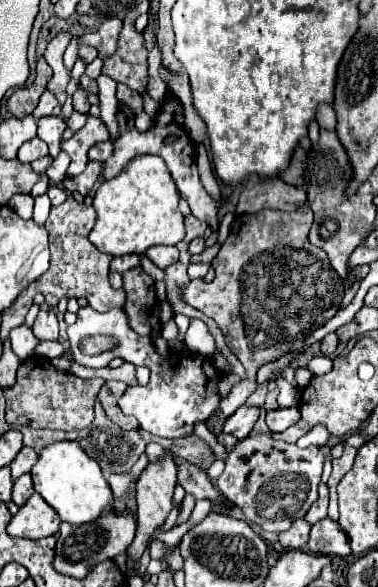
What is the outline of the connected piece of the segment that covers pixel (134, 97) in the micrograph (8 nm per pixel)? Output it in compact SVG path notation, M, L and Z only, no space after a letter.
M118 84L118 92L116 92L118 100L124 102L126 106L130 106L134 110L134 114L144 112L144 98L140 92L134 92L132 88L128 88L126 84Z

